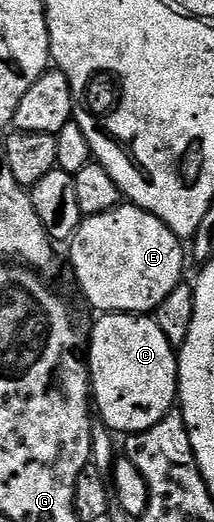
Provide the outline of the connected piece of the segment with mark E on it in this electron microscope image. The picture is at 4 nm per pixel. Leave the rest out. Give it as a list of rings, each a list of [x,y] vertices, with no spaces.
[[[123,204],[91,218],[83,217],[68,243],[74,278],[83,296],[98,312],[143,316],[157,310],[172,288],[183,285],[182,269],[186,266],[186,258],[188,262],[188,254],[182,251],[182,246],[183,239],[177,238],[159,218],[133,204]]]

